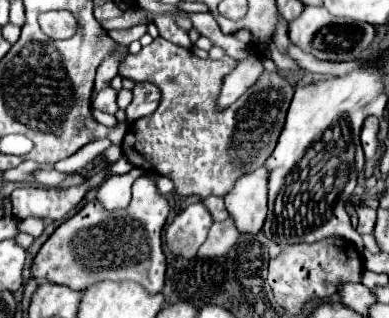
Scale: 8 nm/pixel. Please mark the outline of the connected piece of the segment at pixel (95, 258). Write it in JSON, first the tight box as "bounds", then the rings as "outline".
{"bounds":[33,175,169,293],"outline":[[[157,175],[139,177],[133,183],[133,199],[127,209],[105,211],[97,201],[89,201],[81,211],[63,221],[43,243],[33,259],[33,277],[85,291],[93,283],[111,279],[141,281],[149,293],[159,293],[165,285],[167,259],[161,245],[161,231],[169,217],[169,201],[157,191]]]}

